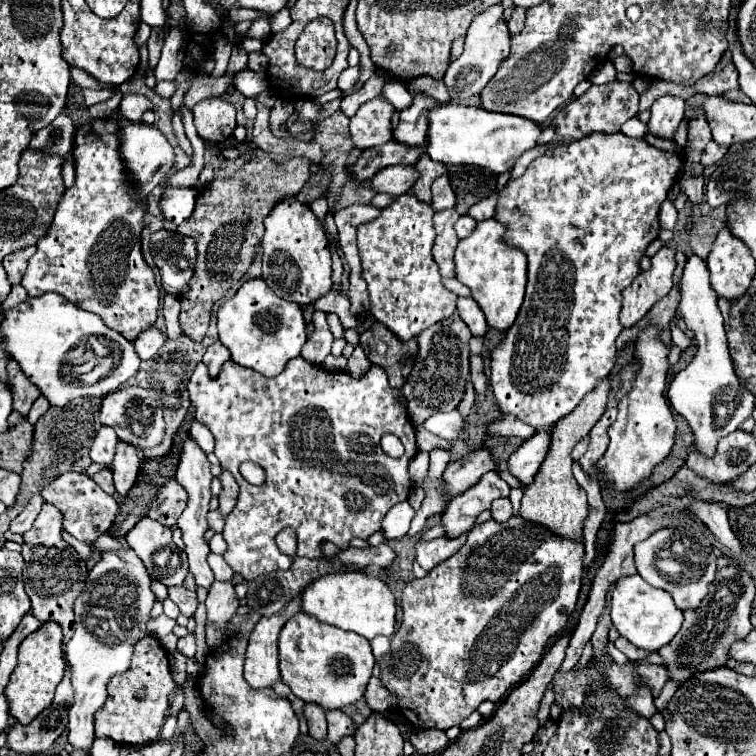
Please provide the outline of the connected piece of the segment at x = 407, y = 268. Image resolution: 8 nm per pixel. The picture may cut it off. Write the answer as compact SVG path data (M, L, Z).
M409 193L409 195L397 197L389 207L381 209L381 215L377 219L357 227L361 277L367 281L367 291L369 291L369 301L371 301L369 311L375 317L375 321L383 323L403 343L417 337L423 329L431 327L433 323L449 319L453 315L455 303L457 303L457 295L453 295L451 291L447 291L441 285L441 275L431 257L431 247L433 247L433 239L435 239L431 217L433 217L431 205L417 201L417 197L413 193Z

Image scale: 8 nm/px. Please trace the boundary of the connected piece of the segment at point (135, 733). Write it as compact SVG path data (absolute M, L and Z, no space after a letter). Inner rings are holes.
M147 635L133 647L131 665L125 673L113 675L107 683L107 701L95 715L95 737L109 737L119 745L149 745L159 739L161 727L167 719L169 695L175 691L175 681L169 671L169 657L161 643ZM137 689L147 689L145 699L135 699Z

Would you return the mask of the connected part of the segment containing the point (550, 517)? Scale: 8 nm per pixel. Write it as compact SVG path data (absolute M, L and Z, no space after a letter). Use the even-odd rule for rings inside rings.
M613 373L607 375L605 379L601 379L593 391L589 391L581 403L573 409L573 413L561 417L553 429L551 429L551 443L549 443L549 451L545 455L545 461L541 463L533 483L529 487L525 487L525 495L521 499L521 515L529 521L537 521L545 527L549 527L553 533L561 535L561 537L569 537L569 539L583 539L583 519L589 513L589 505L587 505L587 495L585 491L579 487L579 483L573 477L571 465L571 449L573 445L583 439L585 435L589 435L589 431L593 429L593 425L599 421L599 417L605 413L607 401L609 401L609 393L613 389Z

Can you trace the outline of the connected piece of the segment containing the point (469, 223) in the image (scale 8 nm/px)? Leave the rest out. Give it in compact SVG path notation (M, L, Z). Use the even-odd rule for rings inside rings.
M461 215L461 217L459 217L459 221L455 223L455 231L457 231L459 239L467 237L467 235L475 229L475 225L477 225L477 221L475 221L471 215Z

